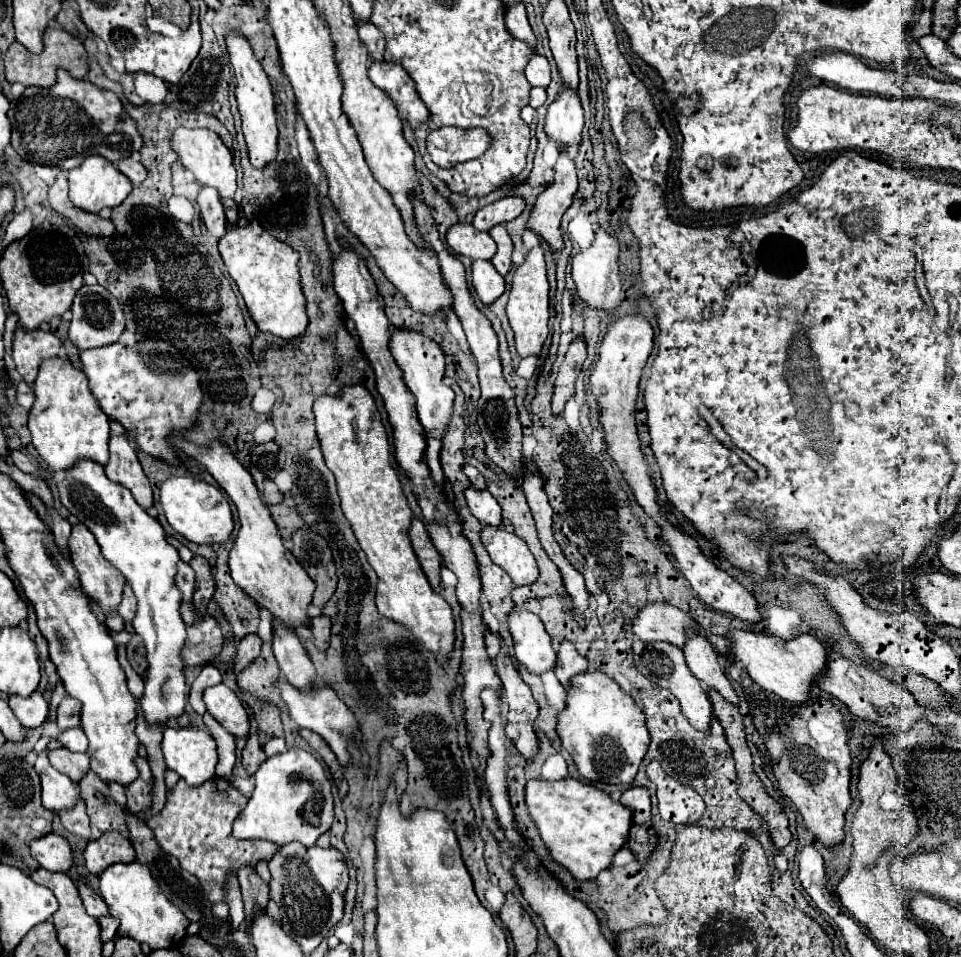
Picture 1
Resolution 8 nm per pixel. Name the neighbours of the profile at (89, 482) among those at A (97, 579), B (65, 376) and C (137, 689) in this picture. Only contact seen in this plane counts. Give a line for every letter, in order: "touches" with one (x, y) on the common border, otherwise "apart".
A: touches (101, 551)
B: touches (81, 459)
C: touches (143, 689)

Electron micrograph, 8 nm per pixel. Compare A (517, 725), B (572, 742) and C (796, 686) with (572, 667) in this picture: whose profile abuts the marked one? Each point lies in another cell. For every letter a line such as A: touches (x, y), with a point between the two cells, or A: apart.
A: apart
B: touches (573, 676)
C: apart

